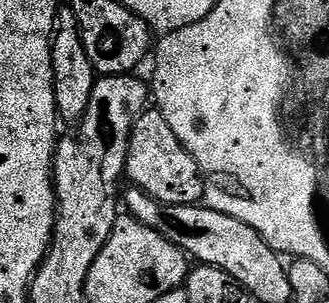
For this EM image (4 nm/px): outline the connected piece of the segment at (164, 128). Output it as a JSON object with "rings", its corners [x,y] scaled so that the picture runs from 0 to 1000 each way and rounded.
{"rings":[[[444,360],[410,409],[380,545],[380,571],[401,611],[419,614],[447,647],[523,680],[596,680],[620,657],[626,591],[611,545],[556,488],[544,449],[520,436],[520,409],[495,396],[486,363]]]}

